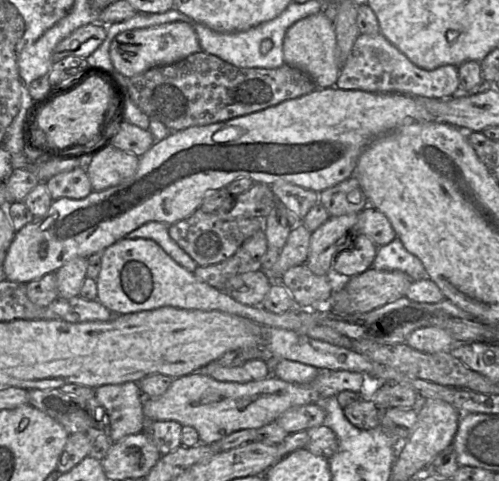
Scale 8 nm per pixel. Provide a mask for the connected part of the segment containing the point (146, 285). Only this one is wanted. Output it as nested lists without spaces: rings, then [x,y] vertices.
[[[123,238],[107,247],[102,254],[101,270],[97,281],[97,300],[114,315],[125,315],[149,311],[161,307],[186,310],[220,311],[248,318],[260,325],[295,331],[313,339],[351,349],[352,340],[327,326],[315,322],[304,322],[299,316],[299,307],[275,314],[260,306],[244,305],[220,292],[209,284],[198,280],[193,272],[174,261],[151,239]]]

